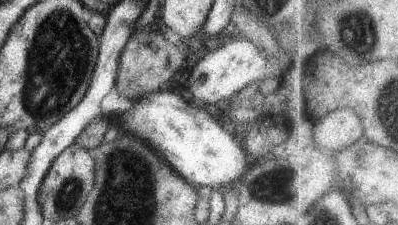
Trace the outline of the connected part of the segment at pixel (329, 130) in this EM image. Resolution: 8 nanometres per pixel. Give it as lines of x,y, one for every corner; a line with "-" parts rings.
345,107
329,113
317,125
318,147
329,147
333,151
347,149
365,137
363,119
355,113
355,109

